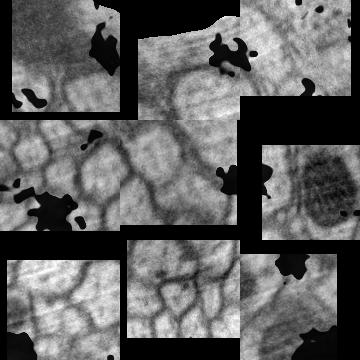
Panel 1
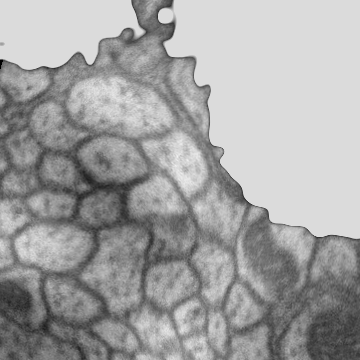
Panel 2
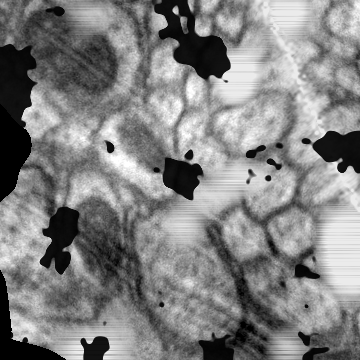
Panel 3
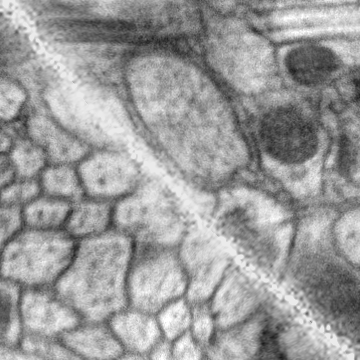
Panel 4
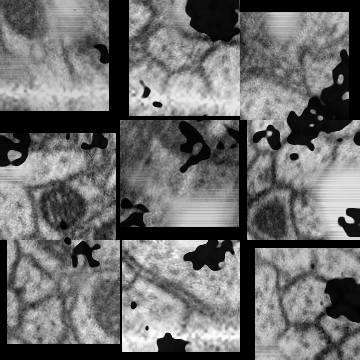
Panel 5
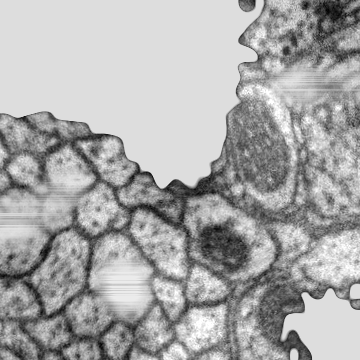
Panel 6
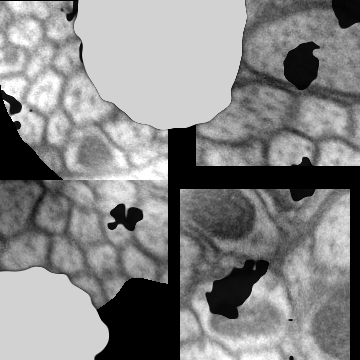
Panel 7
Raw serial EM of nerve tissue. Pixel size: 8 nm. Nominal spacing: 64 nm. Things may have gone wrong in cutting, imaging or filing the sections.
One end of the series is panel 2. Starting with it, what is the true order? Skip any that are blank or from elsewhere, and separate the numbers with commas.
2, 5, 4, 7, 3, 1, 6

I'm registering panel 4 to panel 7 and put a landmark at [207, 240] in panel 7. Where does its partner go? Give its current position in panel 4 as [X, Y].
[257, 151]

